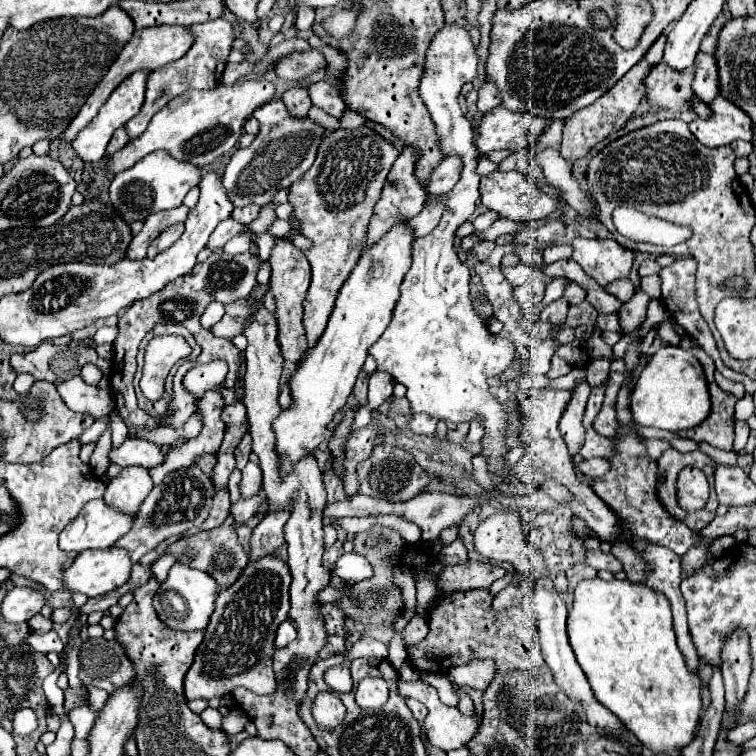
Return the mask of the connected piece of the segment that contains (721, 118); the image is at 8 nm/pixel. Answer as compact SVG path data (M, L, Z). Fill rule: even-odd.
M717 96L713 104L707 104L707 108L711 110L709 118L695 118L689 124L693 136L697 136L697 140L707 148L731 144L735 138L753 138L749 116L735 104L731 104L727 98Z

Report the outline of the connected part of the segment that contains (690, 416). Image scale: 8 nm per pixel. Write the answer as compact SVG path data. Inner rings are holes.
M667 344L659 348L647 360L647 366L633 386L629 404L633 420L637 420L639 426L653 426L667 432L681 432L701 424L701 420L705 420L705 416L709 416L711 412L707 382L701 370L703 368L699 360L679 346Z

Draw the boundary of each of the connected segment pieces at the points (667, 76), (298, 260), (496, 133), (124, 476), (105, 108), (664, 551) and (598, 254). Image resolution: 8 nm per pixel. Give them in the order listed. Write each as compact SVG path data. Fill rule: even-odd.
M663 62L653 66L645 78L647 100L653 110L671 110L671 112L691 112L689 100L695 96L691 90L693 66L681 72L673 72Z
M289 236L275 240L275 246L269 256L269 264L271 264L269 286L271 286L271 294L275 296L275 306L277 306L275 318L277 318L277 328L279 328L279 334L277 334L279 350L281 350L281 356L285 362L299 362L309 348L305 328L303 328L303 300L305 300L305 292L309 288L311 268L309 268L305 254L293 246Z
M497 106L481 116L475 146L481 154L489 154L493 150L517 152L531 144L545 128L547 124L539 116L509 112L507 108Z
M141 466L123 468L123 472L107 484L105 504L117 508L125 514L137 514L139 504L151 492L151 476L149 470Z
M135 72L131 74L129 78L125 78L117 90L109 96L109 100L101 106L101 110L97 112L97 116L77 134L75 142L71 144L75 154L87 162L87 164L93 164L93 162L99 162L103 156L105 156L105 148L113 136L113 132L121 126L125 126L135 114L139 114L139 108L141 108L141 102L143 102L143 96L145 96L145 80L147 80L147 74L149 72Z
M633 540L633 546L639 548L649 562L653 562L653 572L647 580L647 586L663 592L669 598L671 610L673 610L677 646L681 648L681 652L685 652L685 660L689 660L689 668L693 668L693 672L699 672L699 656L695 652L691 636L689 636L685 600L679 590L679 584L681 584L679 556L673 554L673 550L669 550L669 548L645 544L643 540Z
M575 238L571 246L571 258L585 270L587 276L595 278L601 286L617 278L627 278L630 274L635 253L622 247L615 240Z

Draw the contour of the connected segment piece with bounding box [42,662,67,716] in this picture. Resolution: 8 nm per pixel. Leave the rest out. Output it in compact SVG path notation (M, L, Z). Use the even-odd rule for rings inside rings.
M62 662L43 681L42 688L47 698L48 705L53 713L59 716L67 716L64 709L64 693L58 687L57 681L62 671Z

